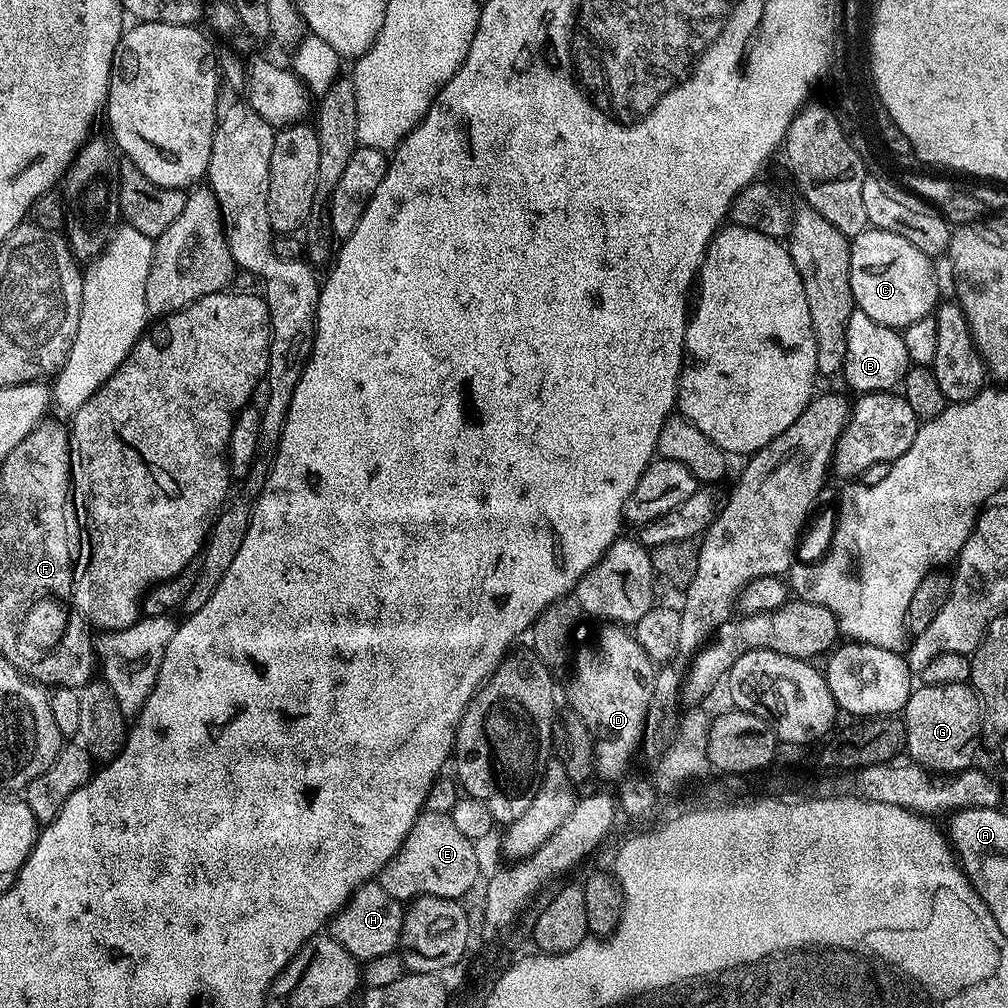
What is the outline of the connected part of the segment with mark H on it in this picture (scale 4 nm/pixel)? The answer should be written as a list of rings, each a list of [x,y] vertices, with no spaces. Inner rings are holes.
[[[378,882],[363,884],[348,899],[343,910],[330,921],[330,935],[358,962],[369,962],[382,955],[390,955],[400,948],[406,908],[401,901],[390,898]]]

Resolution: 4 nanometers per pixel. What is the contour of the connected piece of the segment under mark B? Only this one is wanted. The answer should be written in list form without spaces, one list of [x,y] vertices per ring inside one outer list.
[[[853,310],[846,322],[846,362],[842,373],[842,380],[853,388],[853,393],[886,392],[895,389],[903,381],[909,367],[903,335],[890,326],[882,326],[882,322],[874,322],[870,314]]]

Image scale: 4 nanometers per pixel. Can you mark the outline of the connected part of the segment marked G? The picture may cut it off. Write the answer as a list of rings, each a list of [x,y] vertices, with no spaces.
[[[968,684],[913,687],[902,709],[904,747],[908,759],[930,772],[951,774],[973,767],[976,740],[982,732],[982,709],[977,692]]]

